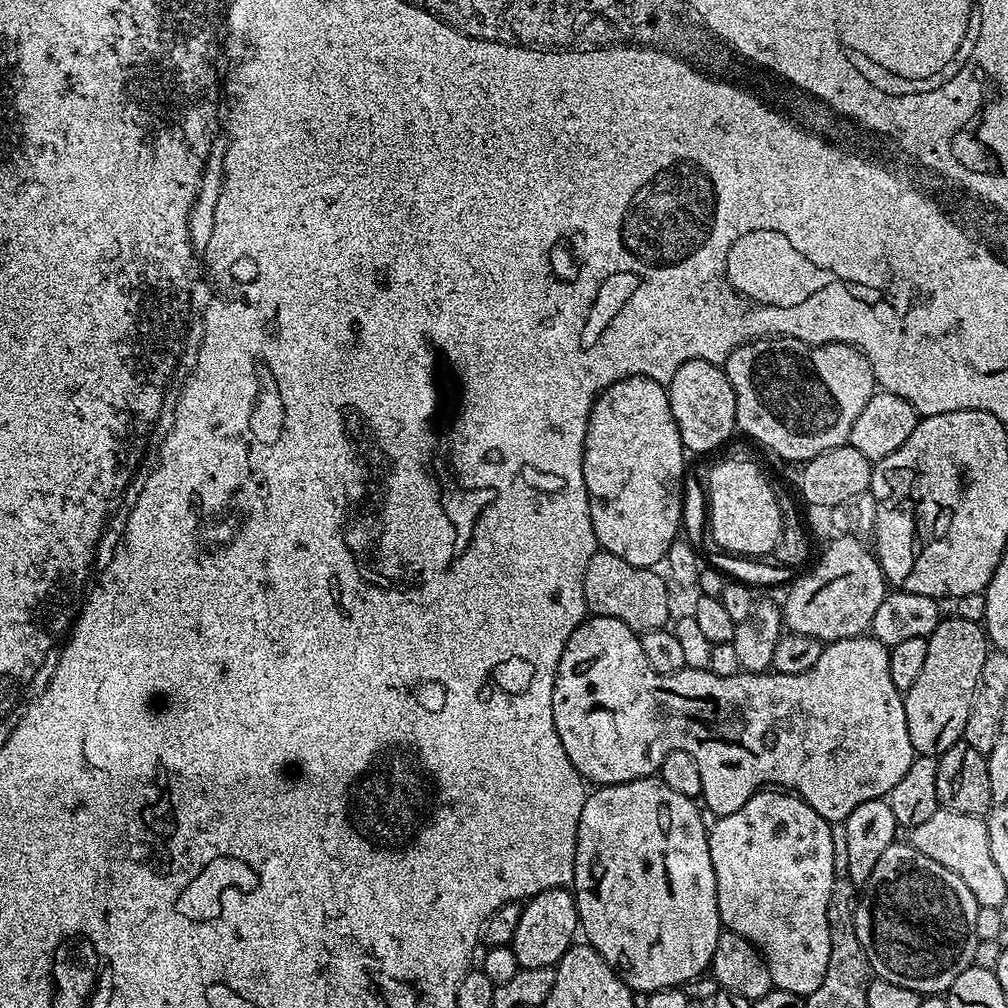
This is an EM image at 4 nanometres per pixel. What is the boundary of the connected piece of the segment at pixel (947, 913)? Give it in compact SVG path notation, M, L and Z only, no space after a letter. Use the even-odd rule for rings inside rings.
M894 842L878 858L874 874L863 885L856 906L858 942L862 942L868 964L879 979L921 994L944 994L962 970L973 967L978 947L974 922L978 922L980 908L974 894L970 894L970 886L954 870L946 870L942 862L926 858L911 844Z

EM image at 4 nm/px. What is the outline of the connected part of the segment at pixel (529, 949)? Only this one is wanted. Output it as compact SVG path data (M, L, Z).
M551 888L531 897L521 907L518 930L514 930L511 950L521 968L550 968L560 963L578 936L576 898L568 888Z

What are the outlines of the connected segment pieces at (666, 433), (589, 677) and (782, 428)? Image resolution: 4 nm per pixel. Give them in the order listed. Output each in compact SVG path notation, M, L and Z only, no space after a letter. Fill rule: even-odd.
M628 376L624 380L614 382L600 393L600 397L592 403L588 429L584 439L584 461L582 462L582 474L586 478L586 490L590 502L590 522L594 526L597 545L603 551L610 554L618 554L630 566L642 566L643 568L655 569L656 563L663 561L668 555L670 546L678 539L682 532L681 520L683 518L683 490L686 470L684 470L684 456L686 449L682 438L678 434L678 426L674 422L674 414L670 410L668 401L668 389L665 385L654 382L649 376Z
M589 615L566 642L562 650L562 658L558 662L556 671L556 685L552 709L554 710L554 726L558 730L558 738L562 738L562 750L574 762L578 774L592 786L606 784L621 784L638 778L655 776L660 771L666 754L674 750L686 750L694 762L698 762L698 774L702 778L702 800L708 803L713 817L719 818L726 814L734 814L755 792L765 786L779 786L800 797L811 806L822 818L829 822L843 822L853 810L862 806L862 802L870 802L887 797L889 790L898 786L898 778L910 770L914 759L910 730L906 726L906 710L904 698L894 686L894 678L890 678L889 649L880 640L871 634L842 638L824 644L822 654L818 654L818 662L810 670L802 674L782 674L781 672L746 672L741 670L730 678L722 678L718 674L709 672L706 668L683 667L678 672L657 672L646 658L646 650L642 650L642 642L638 633L626 622L618 622L618 618Z
M753 338L735 348L722 365L736 395L737 429L757 440L762 447L769 448L774 455L797 462L848 443L848 435L858 414L862 414L862 406L870 402L878 388L868 359L848 344L788 346L792 348L768 348L768 344L767 339Z

